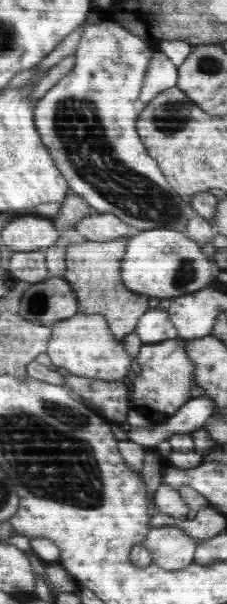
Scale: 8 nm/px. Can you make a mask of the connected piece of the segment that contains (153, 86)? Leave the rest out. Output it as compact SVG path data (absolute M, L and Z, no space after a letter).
M157 50L154 59L151 60L151 67L147 70L146 83L143 84L142 95L139 96L137 112L149 105L149 102L159 92L176 85L178 80L178 67L161 51Z

